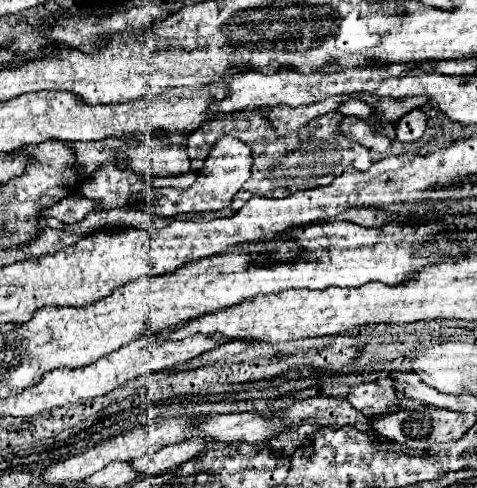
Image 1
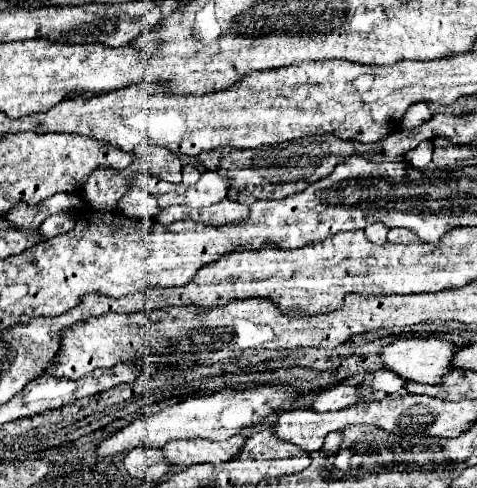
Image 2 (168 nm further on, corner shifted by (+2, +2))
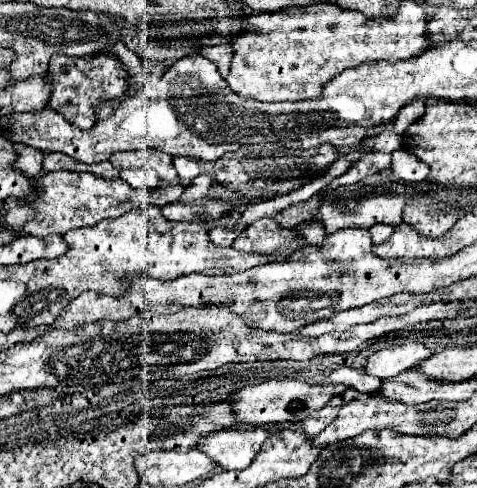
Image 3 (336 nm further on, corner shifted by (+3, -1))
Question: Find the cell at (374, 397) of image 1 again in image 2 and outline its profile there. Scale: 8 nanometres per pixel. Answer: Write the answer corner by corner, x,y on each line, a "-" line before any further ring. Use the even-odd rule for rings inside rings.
338,384
334,388
328,388
328,390
322,390
322,392
314,394
310,408
314,412
336,412
336,410
348,408
356,402
358,402
356,400
356,388

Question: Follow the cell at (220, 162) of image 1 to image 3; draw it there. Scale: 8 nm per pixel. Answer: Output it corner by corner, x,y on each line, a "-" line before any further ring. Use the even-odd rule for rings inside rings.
199,175
197,179
191,181
191,185
185,187
185,191
183,191
183,195
177,199
177,203
189,203
189,201
193,201
193,199
209,197
209,193
211,193
211,185
213,185
213,181
211,181
209,177

